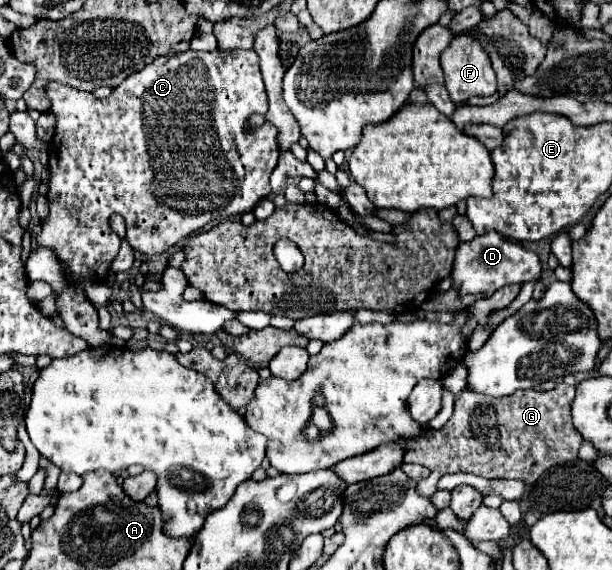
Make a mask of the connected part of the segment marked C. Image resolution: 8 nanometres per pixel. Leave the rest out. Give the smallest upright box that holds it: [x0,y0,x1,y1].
[36,50,280,282]

